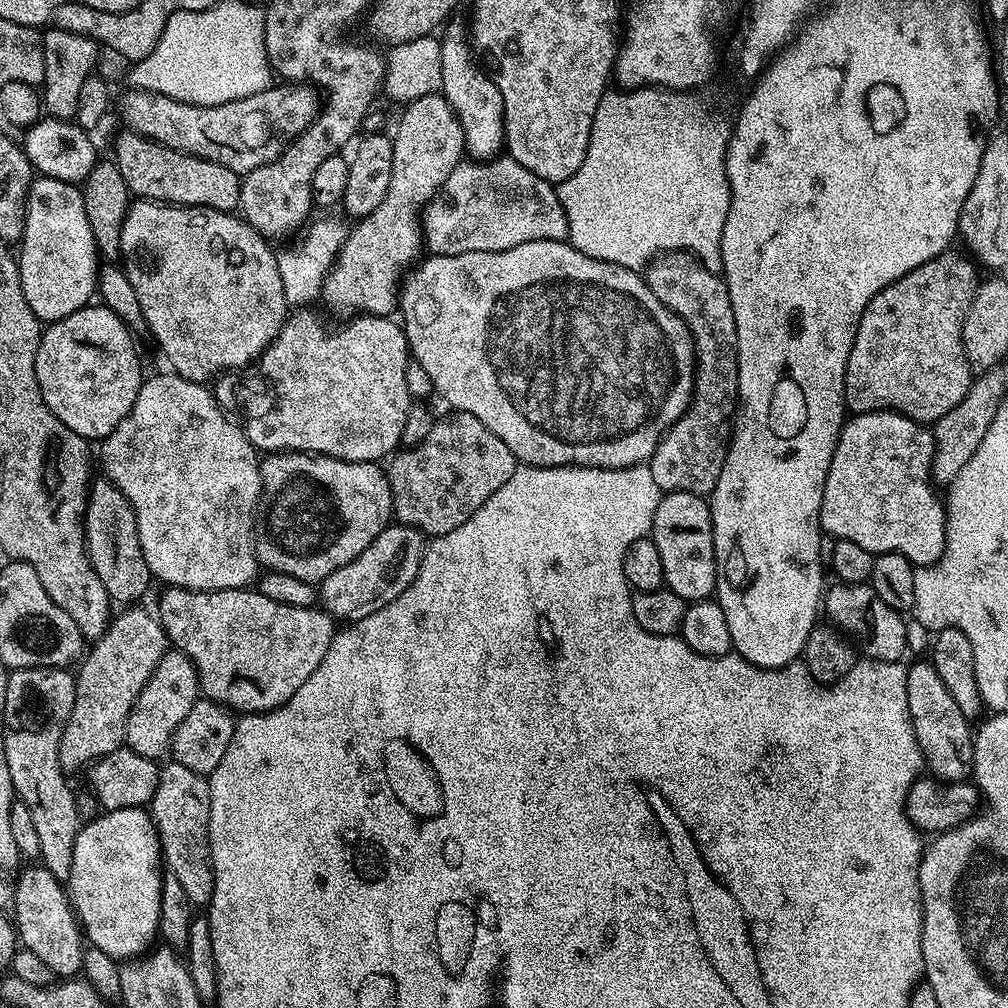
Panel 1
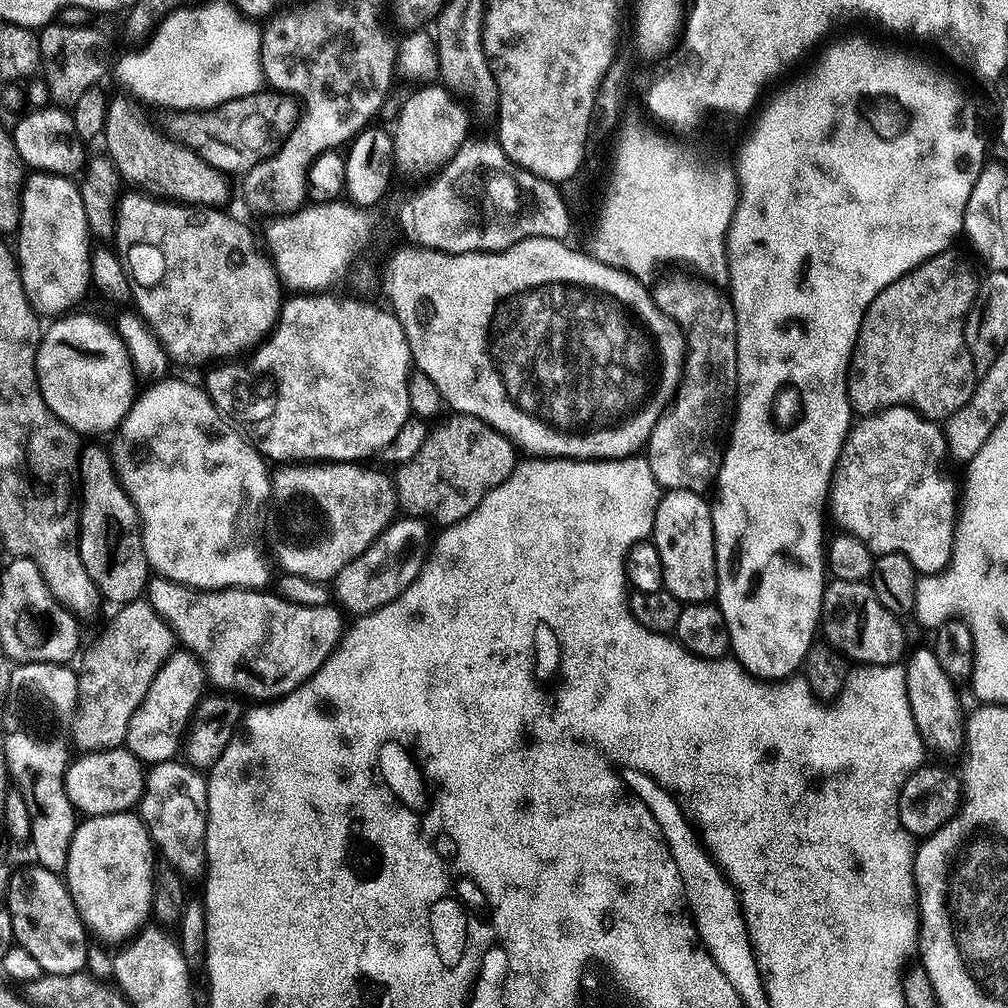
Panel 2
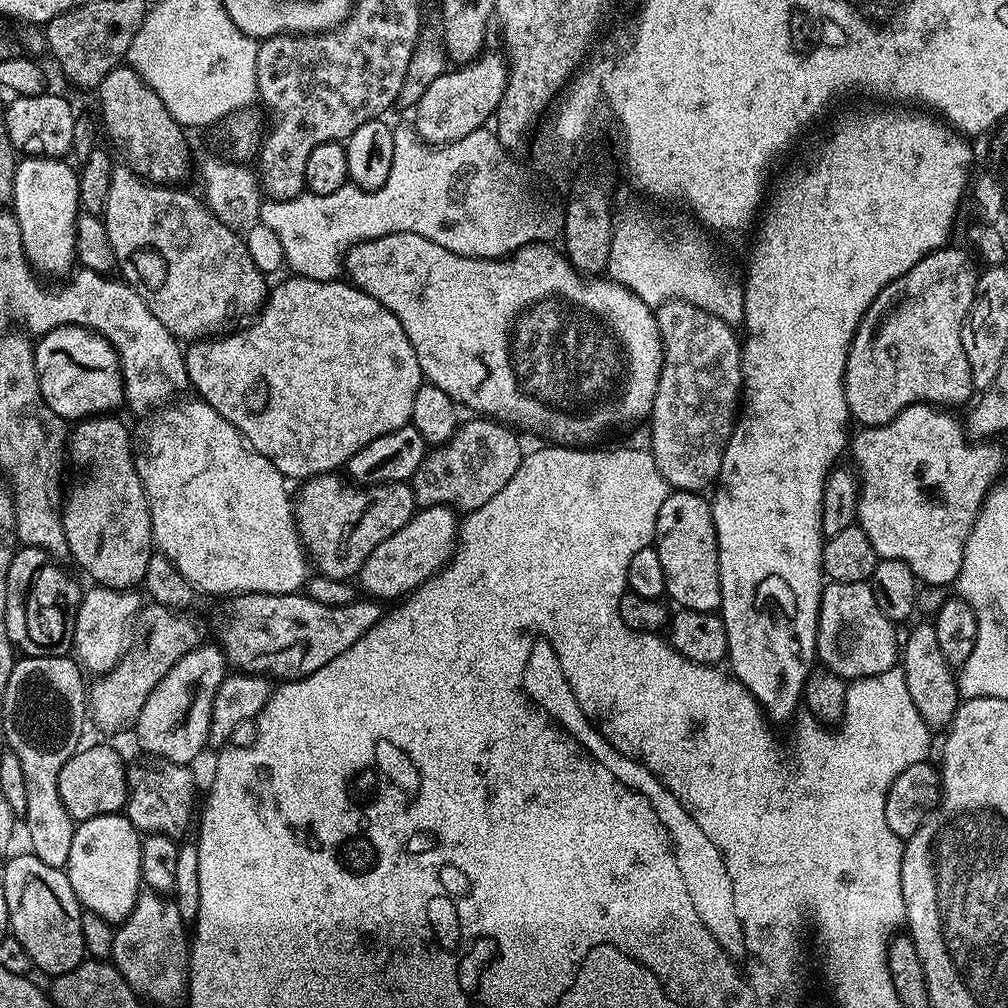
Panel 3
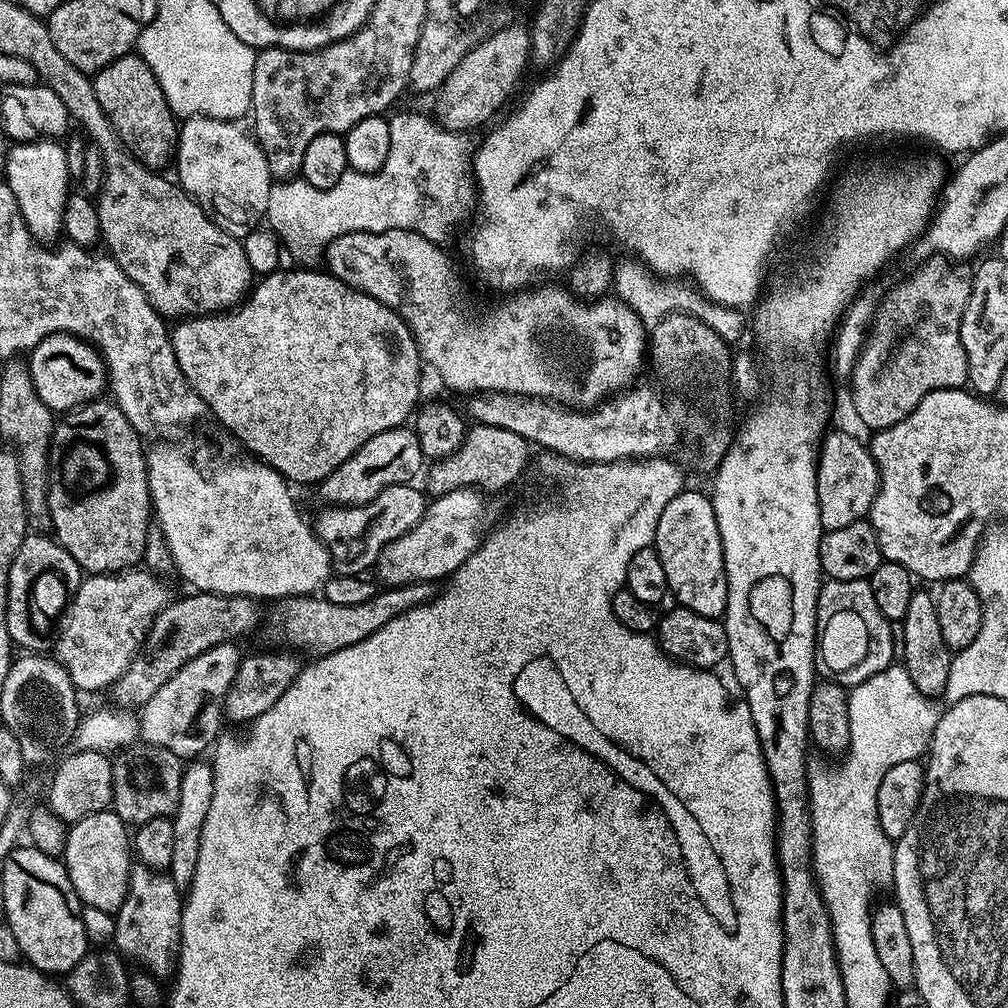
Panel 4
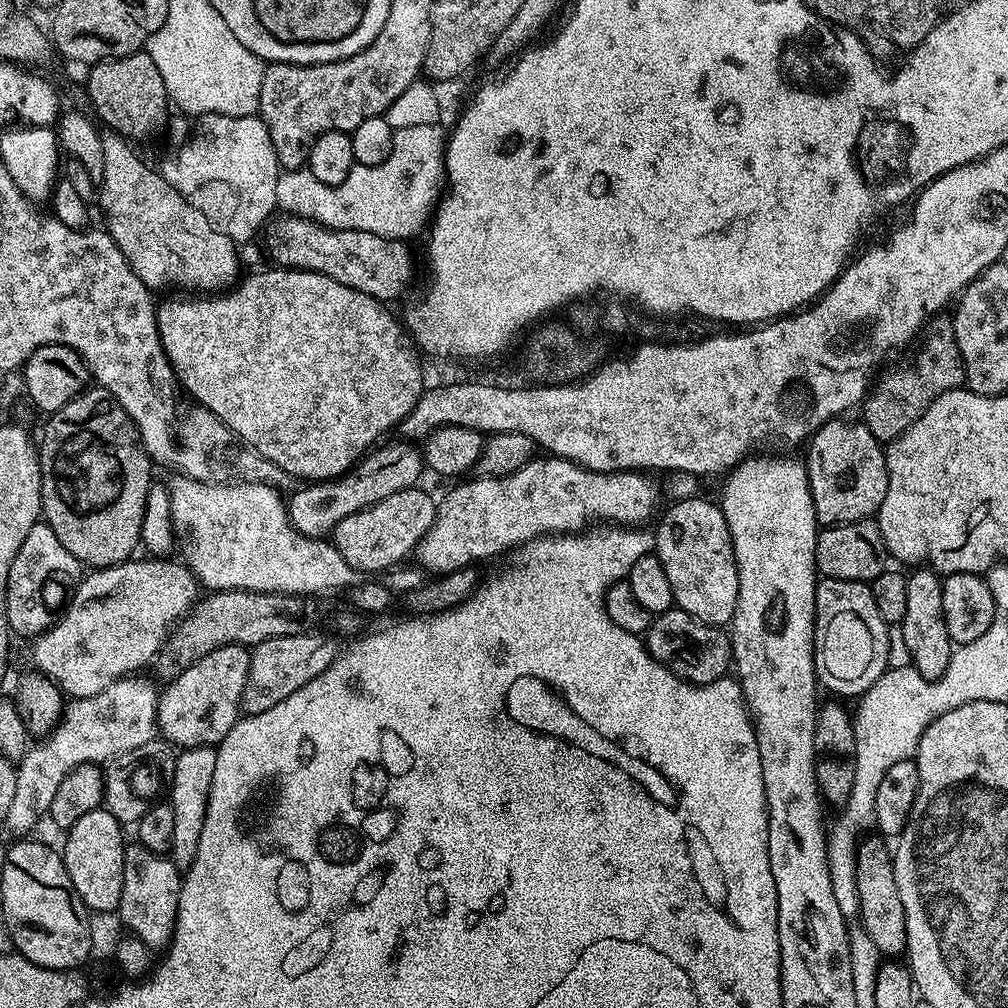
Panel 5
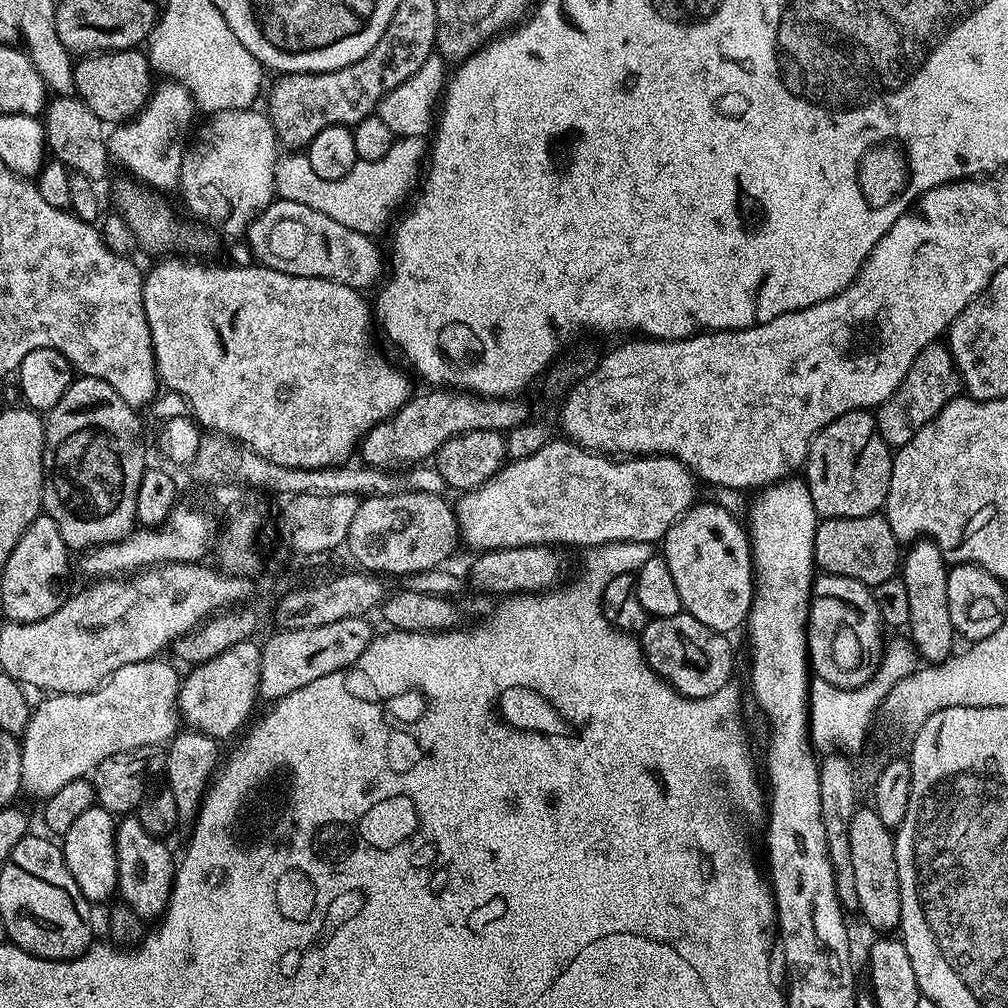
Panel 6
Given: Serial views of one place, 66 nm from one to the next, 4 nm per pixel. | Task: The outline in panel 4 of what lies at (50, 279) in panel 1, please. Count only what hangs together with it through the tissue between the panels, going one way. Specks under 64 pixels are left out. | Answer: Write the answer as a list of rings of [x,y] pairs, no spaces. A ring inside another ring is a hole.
[[[52,138],[13,143],[8,149],[8,160],[2,166],[2,176],[7,180],[33,238],[41,242],[55,241],[55,236],[59,237],[64,227],[64,211],[70,195],[64,144]]]

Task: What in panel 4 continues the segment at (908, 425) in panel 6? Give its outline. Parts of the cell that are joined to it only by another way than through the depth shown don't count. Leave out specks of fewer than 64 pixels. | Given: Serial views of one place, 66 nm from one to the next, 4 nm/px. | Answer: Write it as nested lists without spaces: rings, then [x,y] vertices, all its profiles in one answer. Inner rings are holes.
[[[929,256],[912,277],[879,301],[870,325],[868,338],[852,368],[852,408],[871,430],[889,428],[902,422],[934,390],[964,388],[968,382],[966,350],[962,350],[962,314],[970,302],[973,269],[964,262],[953,262],[946,256]]]

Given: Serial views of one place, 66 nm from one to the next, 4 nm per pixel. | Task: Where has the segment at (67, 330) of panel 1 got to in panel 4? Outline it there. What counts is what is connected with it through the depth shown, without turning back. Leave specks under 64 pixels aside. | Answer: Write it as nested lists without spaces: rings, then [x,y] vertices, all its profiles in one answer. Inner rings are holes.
[[[64,332],[47,336],[42,342],[38,342],[26,363],[38,398],[42,398],[42,402],[46,402],[46,406],[56,414],[70,412],[82,404],[89,404],[103,393],[100,391],[105,391],[108,382],[108,369],[104,367],[100,353],[87,340],[67,336]]]

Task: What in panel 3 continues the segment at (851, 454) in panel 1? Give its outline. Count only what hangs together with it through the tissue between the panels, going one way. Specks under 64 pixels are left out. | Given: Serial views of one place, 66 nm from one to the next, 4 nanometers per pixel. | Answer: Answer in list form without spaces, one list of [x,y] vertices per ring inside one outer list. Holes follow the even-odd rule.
[[[912,404],[906,410],[902,410],[893,420],[885,424],[875,426],[864,426],[859,429],[860,433],[853,435],[850,440],[850,456],[856,459],[854,463],[855,471],[858,473],[860,481],[860,501],[856,511],[858,526],[870,538],[870,546],[874,546],[877,557],[881,560],[901,560],[910,566],[912,573],[916,575],[917,581],[928,584],[948,584],[955,585],[960,567],[962,566],[962,554],[966,546],[966,538],[974,526],[974,522],[980,513],[985,498],[992,491],[994,485],[1001,479],[1000,471],[1004,468],[1004,452],[996,442],[973,442],[966,435],[966,428],[951,416],[951,411],[941,410],[939,407],[930,404]]]

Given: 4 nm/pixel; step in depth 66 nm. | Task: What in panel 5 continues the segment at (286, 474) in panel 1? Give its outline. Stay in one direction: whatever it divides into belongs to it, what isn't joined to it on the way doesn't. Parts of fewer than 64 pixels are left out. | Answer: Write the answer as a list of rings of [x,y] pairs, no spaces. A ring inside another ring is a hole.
[[[417,486],[402,490],[398,494],[390,494],[390,498],[382,498],[382,502],[363,508],[361,512],[350,514],[350,518],[342,518],[342,522],[338,522],[334,533],[336,549],[342,554],[342,558],[346,558],[346,562],[350,562],[350,566],[355,568],[357,573],[380,572],[383,568],[392,568],[399,560],[404,560],[407,556],[409,559],[415,553],[420,540],[436,521],[438,511],[437,501],[435,499],[432,501],[422,489],[423,487]]]

